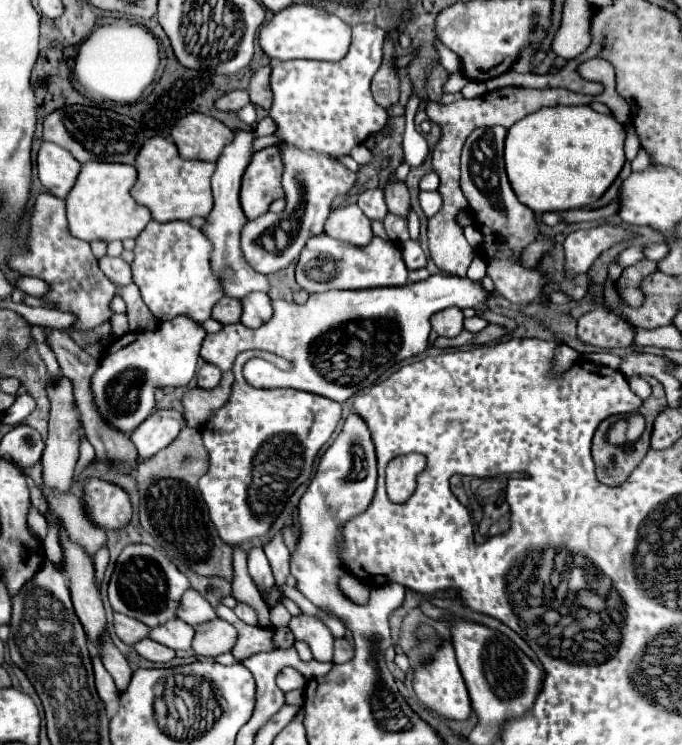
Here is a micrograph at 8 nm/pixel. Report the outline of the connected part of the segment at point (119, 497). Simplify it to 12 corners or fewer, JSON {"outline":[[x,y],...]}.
{"outline":[[85,481],[85,509],[99,527],[131,519],[129,495]]}

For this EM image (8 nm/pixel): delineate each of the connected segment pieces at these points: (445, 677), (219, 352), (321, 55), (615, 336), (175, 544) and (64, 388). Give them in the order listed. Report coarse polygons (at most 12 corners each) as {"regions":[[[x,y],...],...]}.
{"regions":[[[451,647],[415,671],[415,695],[449,719],[471,703]],[[479,281],[273,301],[273,317],[207,335],[295,365],[289,387],[343,403],[428,347],[433,313],[477,307]],[[289,5],[259,31],[273,61],[339,61],[351,27],[313,5]],[[605,309],[577,321],[577,337],[599,349],[633,345],[633,327]],[[199,429],[135,477],[141,527],[195,573],[233,579],[197,481],[207,473]],[[69,379],[47,385],[43,489],[69,493],[81,423]]]}

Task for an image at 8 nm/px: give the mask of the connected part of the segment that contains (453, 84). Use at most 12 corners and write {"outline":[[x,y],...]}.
{"outline":[[453,73],[443,89],[445,93],[461,91],[469,79]]}

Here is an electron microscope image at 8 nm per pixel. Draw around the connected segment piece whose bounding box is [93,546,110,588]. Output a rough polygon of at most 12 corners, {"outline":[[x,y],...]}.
{"outline":[[102,547],[93,558],[97,586],[103,583],[104,572],[110,553]]}

